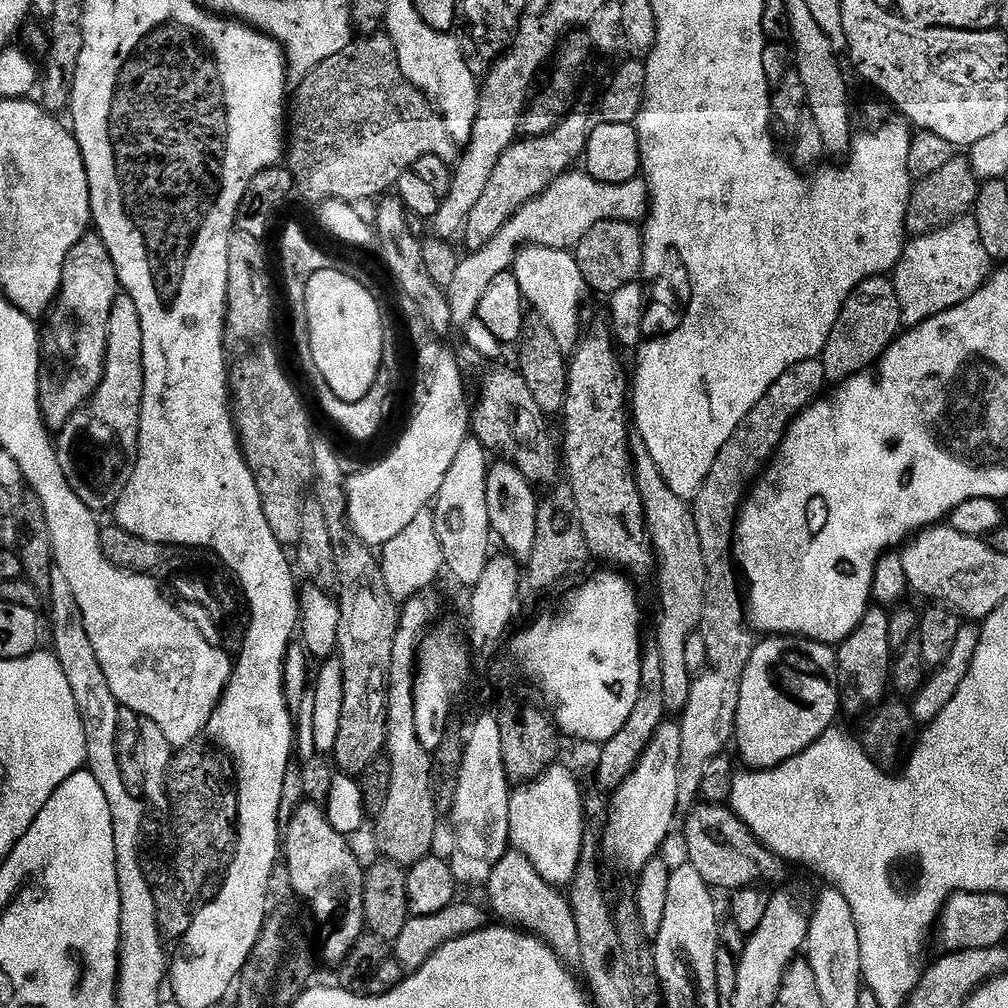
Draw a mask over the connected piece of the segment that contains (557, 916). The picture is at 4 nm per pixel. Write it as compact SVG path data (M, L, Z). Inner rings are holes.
M505 852L504 857L490 870L486 891L489 904L487 907L490 912L492 907L493 914L500 919L497 921L536 936L563 962L579 961L578 932L567 895L544 881L521 852Z

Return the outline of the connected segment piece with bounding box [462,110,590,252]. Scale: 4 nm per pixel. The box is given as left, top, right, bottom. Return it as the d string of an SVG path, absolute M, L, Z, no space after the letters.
M573 110L569 112L567 118L559 126L547 132L544 136L520 138L517 139L515 144L509 146L502 154L502 158L498 158L498 164L491 171L490 178L486 181L486 188L482 190L482 198L478 198L474 210L470 210L470 218L466 218L462 233L465 249L468 252L482 250L482 246L486 246L486 242L490 242L494 238L494 234L504 225L508 217L515 214L526 202L530 202L535 196L546 191L550 186L550 182L554 182L558 177L569 171L575 165L572 163L575 160L577 163L584 155L589 129L590 121L588 122L587 114L579 112L579 110Z

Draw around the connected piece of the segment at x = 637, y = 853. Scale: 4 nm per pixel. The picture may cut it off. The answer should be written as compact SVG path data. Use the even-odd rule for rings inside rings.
M661 723L653 738L644 747L634 770L615 789L612 809L608 812L608 825L604 828L602 852L620 868L632 874L639 873L651 860L661 855L660 847L672 832L674 810L677 805L677 778L680 761L679 723Z

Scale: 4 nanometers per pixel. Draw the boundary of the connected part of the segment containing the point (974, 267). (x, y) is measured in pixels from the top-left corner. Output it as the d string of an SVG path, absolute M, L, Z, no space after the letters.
M959 220L938 231L928 232L926 235L913 237L904 247L896 267L891 275L892 293L895 296L897 321L901 327L912 330L918 328L924 321L928 321L936 314L944 313L946 309L954 307L964 301L972 293L979 291L988 278L986 266L988 255L980 247L979 237L975 231Z

